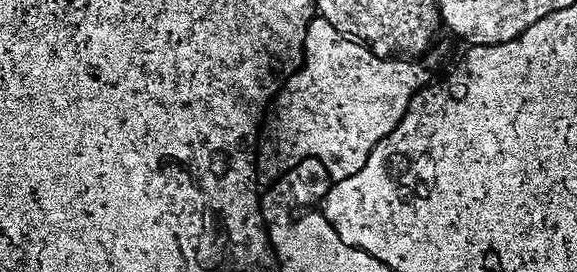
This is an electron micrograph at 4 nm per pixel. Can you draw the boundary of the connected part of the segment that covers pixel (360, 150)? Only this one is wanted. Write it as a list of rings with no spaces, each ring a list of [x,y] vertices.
[[[316,17],[308,25],[302,50],[302,66],[282,84],[260,128],[256,148],[259,180],[273,181],[300,161],[316,159],[326,166],[331,180],[352,177],[364,169],[364,161],[378,143],[400,125],[412,97],[431,82],[430,67],[414,57],[373,55],[357,39],[342,35],[328,21]]]

